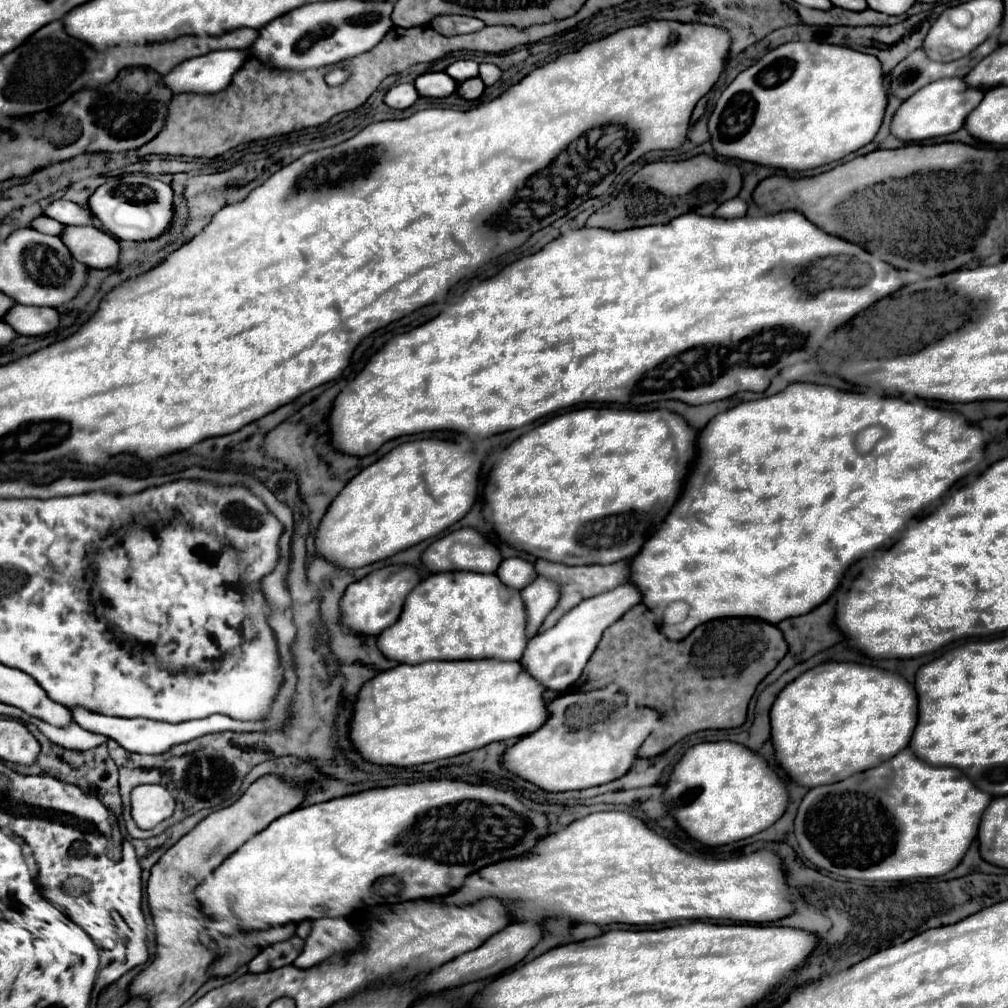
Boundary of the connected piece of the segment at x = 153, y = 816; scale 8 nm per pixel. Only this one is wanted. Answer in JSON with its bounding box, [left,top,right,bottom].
[131,785,175,829]

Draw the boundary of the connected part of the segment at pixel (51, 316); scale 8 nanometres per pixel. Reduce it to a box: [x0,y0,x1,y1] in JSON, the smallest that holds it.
[3,305,59,337]

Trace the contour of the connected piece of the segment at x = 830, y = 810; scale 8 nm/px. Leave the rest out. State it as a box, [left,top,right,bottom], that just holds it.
[795,749,991,879]

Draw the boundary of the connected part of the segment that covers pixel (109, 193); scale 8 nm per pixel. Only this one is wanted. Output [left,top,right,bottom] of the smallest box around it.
[89,173,173,241]

